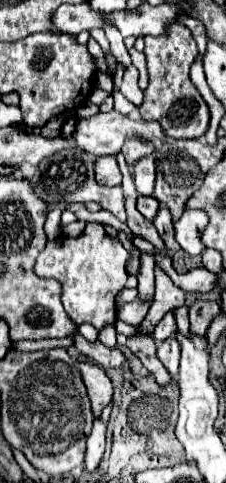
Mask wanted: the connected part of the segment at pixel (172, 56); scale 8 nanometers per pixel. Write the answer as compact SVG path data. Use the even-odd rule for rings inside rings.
M167 26L167 34L159 34L159 38L151 38L151 34L145 40L145 56L147 56L147 68L149 68L149 86L145 90L143 104L139 106L141 118L155 118L163 126L163 132L169 138L201 138L209 128L209 108L205 100L201 98L199 90L189 78L189 68L195 62L199 50L191 36L191 32L181 26Z

